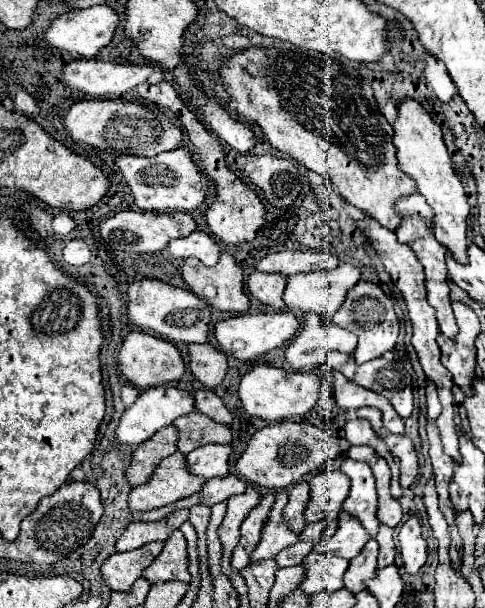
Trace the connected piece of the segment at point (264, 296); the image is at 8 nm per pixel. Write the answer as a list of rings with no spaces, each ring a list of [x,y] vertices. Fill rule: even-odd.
[[[252,272],[248,278],[248,290],[252,296],[256,296],[262,304],[272,306],[274,310],[286,310],[286,304],[282,300],[284,288],[286,288],[288,276],[276,274],[276,272]]]

